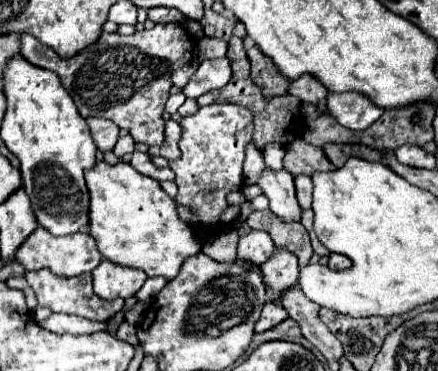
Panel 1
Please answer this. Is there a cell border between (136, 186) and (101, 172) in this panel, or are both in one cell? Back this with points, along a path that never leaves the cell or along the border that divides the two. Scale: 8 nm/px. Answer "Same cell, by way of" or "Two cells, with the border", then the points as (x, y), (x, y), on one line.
Same cell, by way of (131, 190), (125, 197)

